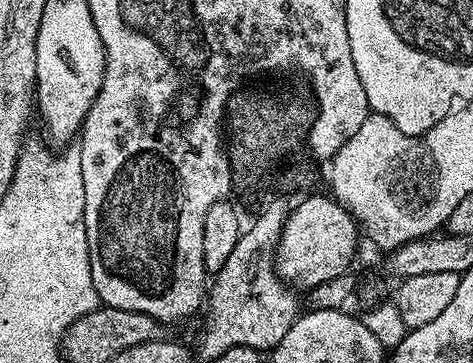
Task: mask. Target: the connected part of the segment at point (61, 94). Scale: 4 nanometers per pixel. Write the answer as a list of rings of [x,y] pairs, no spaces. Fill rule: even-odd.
[[[42,23],[36,58],[38,111],[39,114],[44,114],[44,119],[48,122],[48,131],[58,142],[64,143],[72,138],[75,140],[81,134],[88,110],[102,89],[104,63],[104,42],[100,39],[96,23]]]

